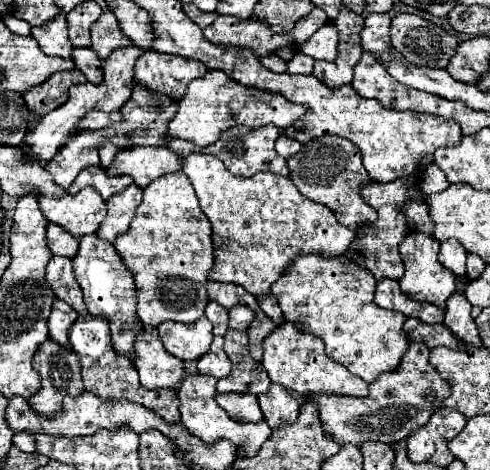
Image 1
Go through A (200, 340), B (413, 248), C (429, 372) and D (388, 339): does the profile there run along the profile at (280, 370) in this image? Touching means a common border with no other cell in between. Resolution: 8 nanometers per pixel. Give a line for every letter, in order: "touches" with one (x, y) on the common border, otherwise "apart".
A: apart
B: apart
C: touches (343, 394)
D: touches (325, 351)

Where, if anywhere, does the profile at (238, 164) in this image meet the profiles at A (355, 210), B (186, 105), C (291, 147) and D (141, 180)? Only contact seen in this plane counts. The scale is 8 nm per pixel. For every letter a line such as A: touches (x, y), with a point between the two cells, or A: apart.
A: touches (288, 168)
B: touches (223, 131)
C: touches (276, 150)
D: touches (174, 151)

